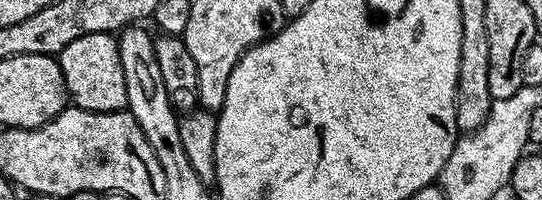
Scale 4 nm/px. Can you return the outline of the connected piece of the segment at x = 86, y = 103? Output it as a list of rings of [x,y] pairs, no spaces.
[[[111,32],[76,37],[76,41],[69,43],[56,58],[64,73],[66,93],[73,106],[85,111],[127,110],[128,85],[124,85],[124,65],[120,65],[118,40]]]

